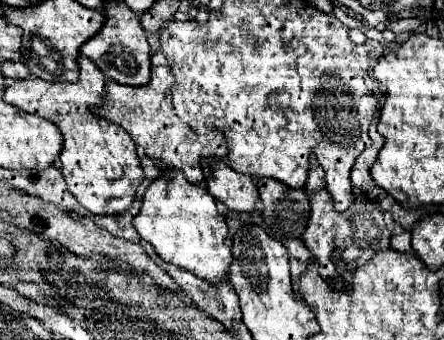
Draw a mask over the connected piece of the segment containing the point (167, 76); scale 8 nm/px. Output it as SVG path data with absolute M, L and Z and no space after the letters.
M156 52L152 56L152 80L150 84L142 88L134 86L124 86L116 82L106 84L106 102L102 108L96 108L94 112L100 118L106 118L108 122L114 122L118 126L124 126L124 130L132 136L132 140L142 148L142 152L152 158L162 162L164 168L170 170L184 170L184 168L198 168L202 170L204 160L212 158L212 154L224 154L224 140L220 132L212 132L206 136L196 136L182 120L176 116L172 98L170 98L170 88L172 88L174 76L172 68L168 66L168 60L162 52Z

